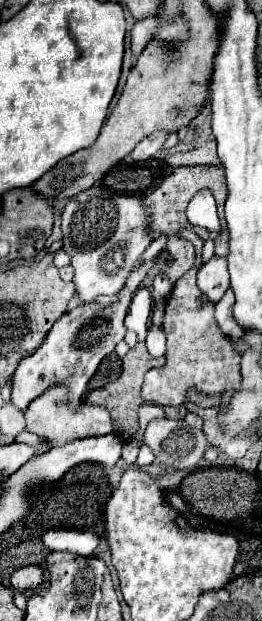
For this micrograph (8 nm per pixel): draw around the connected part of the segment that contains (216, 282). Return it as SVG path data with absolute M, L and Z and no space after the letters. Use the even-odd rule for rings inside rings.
M212 257L208 263L204 263L198 271L198 287L206 295L210 303L218 303L226 289L230 287L228 279L228 267L224 263L224 257Z

